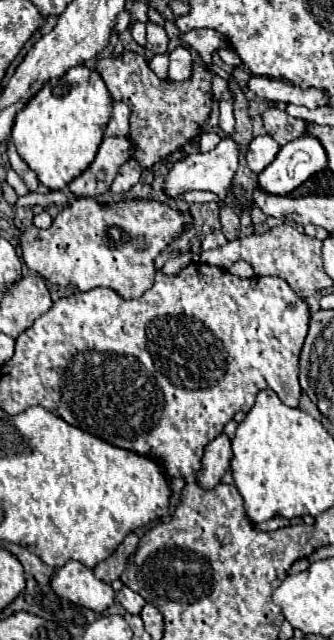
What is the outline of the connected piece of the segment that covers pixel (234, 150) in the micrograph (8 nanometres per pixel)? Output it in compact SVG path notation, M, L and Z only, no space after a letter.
M224 137L212 151L208 153L192 153L186 155L184 159L180 159L168 173L166 177L166 187L164 193L170 197L176 197L184 191L192 191L192 189L202 189L202 191L212 191L214 195L220 197L220 201L226 199L228 189L232 185L232 177L236 173L238 167L238 155L240 155L240 147L232 137Z

